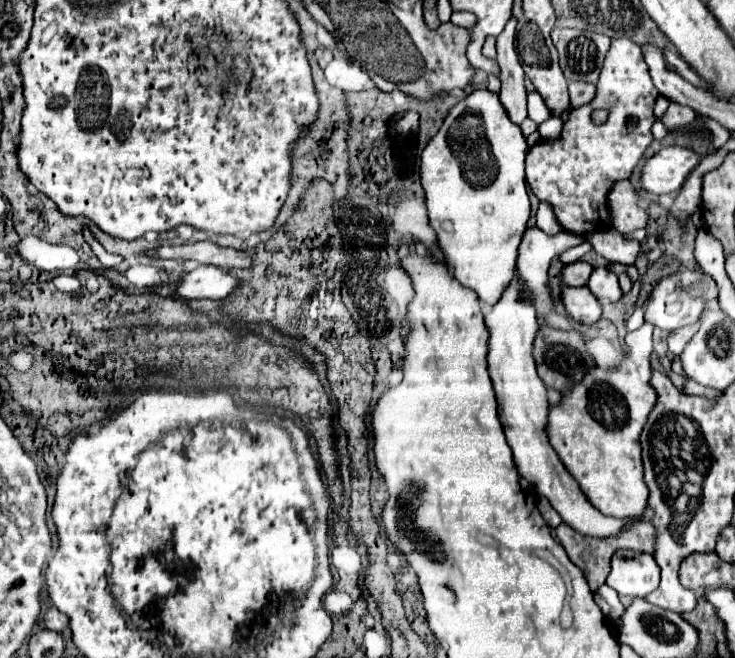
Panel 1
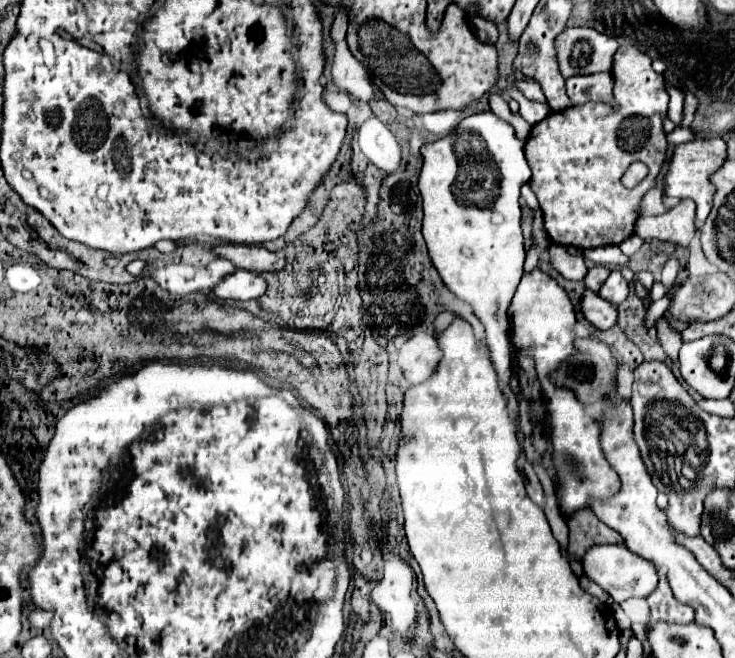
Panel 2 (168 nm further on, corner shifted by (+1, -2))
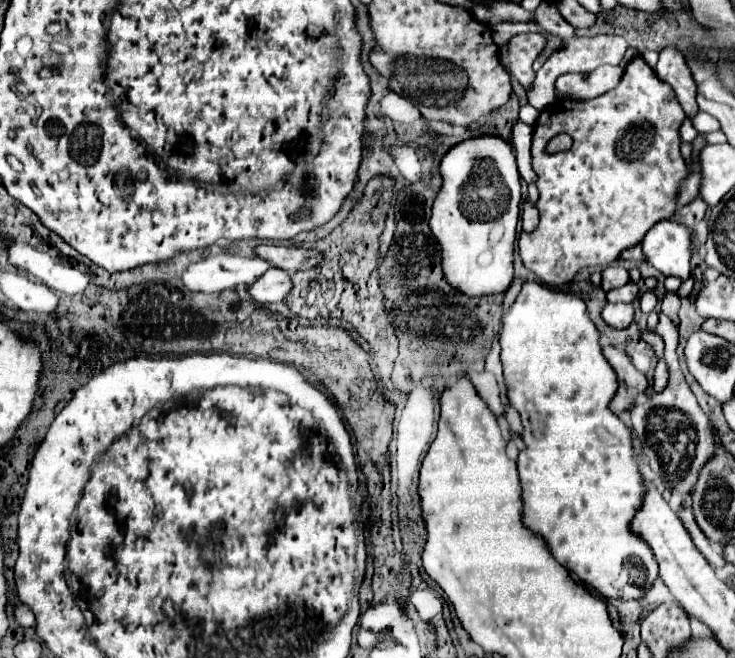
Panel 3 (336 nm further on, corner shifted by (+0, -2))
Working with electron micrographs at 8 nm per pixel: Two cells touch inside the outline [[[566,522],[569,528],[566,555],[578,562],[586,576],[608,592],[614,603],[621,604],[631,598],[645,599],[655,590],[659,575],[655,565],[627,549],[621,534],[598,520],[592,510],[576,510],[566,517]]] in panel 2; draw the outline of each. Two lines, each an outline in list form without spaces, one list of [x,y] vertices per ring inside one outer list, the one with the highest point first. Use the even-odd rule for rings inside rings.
[[[580,509],[566,517],[569,537],[566,555],[583,564],[583,558],[592,546],[607,544],[625,545],[625,540],[613,528],[605,525],[593,515],[592,510]]]
[[[626,545],[592,546],[583,558],[581,569],[586,576],[608,592],[616,604],[621,604],[631,598],[645,599],[658,585],[659,571],[655,569],[655,565],[639,554],[631,552]]]

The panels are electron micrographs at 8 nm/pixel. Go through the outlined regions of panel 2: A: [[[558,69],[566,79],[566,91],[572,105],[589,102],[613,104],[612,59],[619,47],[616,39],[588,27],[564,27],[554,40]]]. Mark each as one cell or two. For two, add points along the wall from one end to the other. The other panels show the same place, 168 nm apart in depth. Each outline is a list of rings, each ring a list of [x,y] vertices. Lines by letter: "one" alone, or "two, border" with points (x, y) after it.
A: two, border (609, 72), (601, 71), (584, 75), (572, 75), (566, 79)

